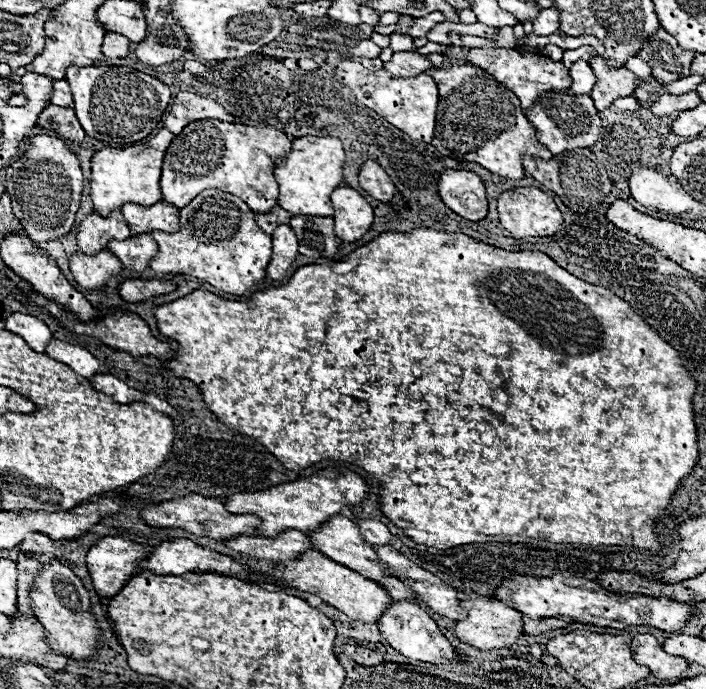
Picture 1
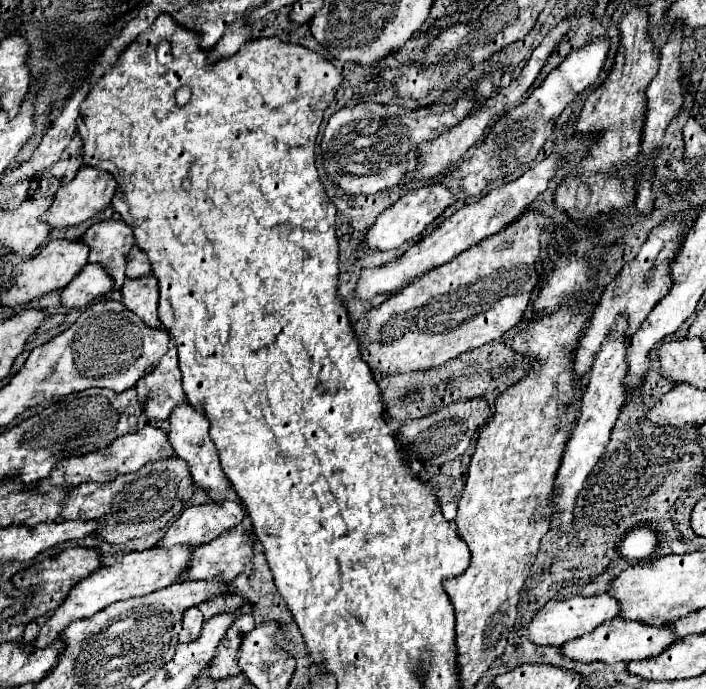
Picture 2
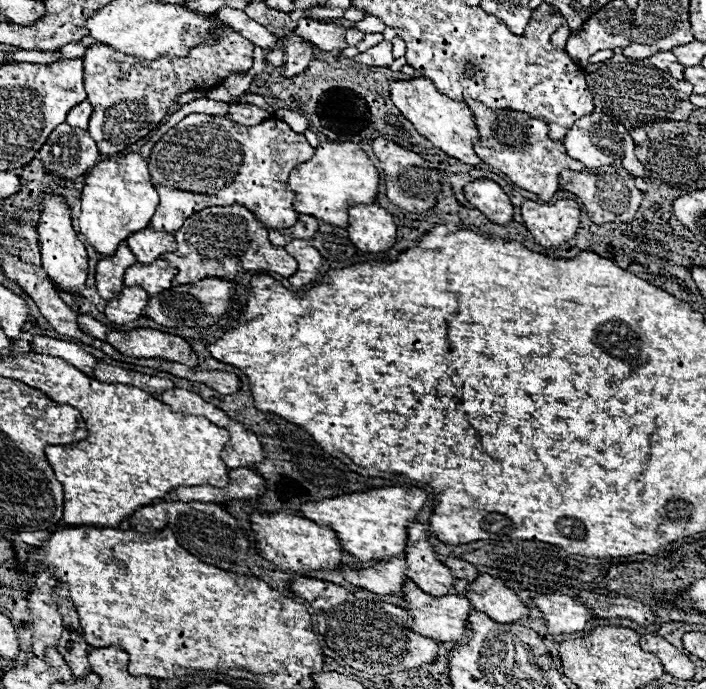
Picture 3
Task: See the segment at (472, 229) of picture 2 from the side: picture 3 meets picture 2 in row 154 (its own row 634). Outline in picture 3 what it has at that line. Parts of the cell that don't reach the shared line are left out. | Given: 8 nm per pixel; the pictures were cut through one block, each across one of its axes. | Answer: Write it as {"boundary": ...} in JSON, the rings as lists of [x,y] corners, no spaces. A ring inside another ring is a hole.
{"boundary":[[[540,594],[532,598],[532,604],[542,612],[542,620],[552,636],[582,632],[592,620],[592,612],[572,596]]]}

